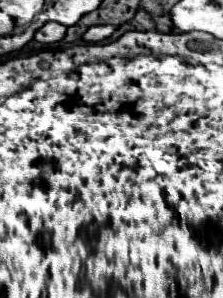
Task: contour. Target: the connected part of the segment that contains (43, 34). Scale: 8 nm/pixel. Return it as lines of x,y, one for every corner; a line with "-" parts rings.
49,21
49,23
45,23
41,29
37,29
37,33
35,33
35,41
39,41
39,43
47,43
47,45
49,45
49,43
57,43
57,41
63,39
65,31
67,31
65,25
55,23
55,21

